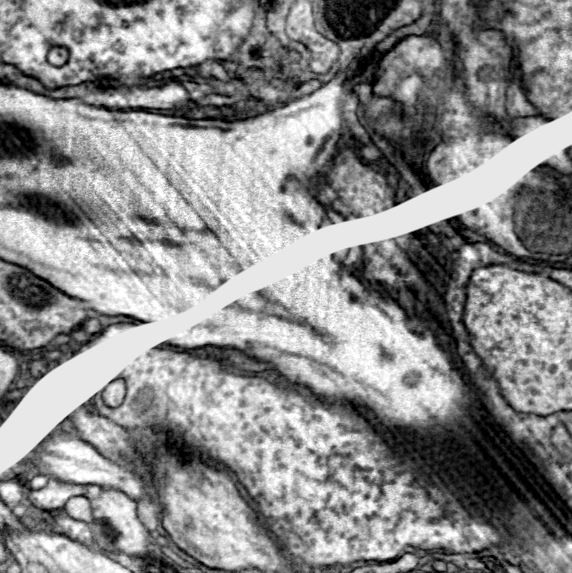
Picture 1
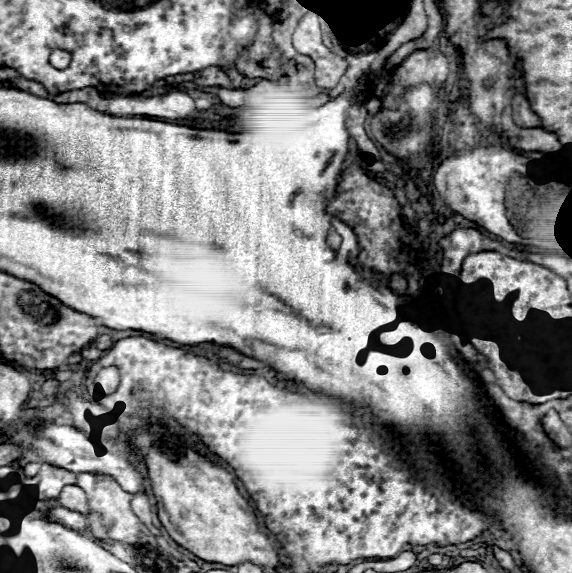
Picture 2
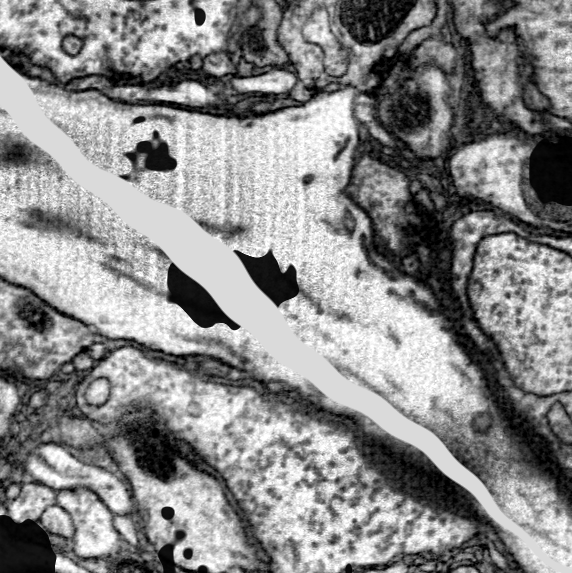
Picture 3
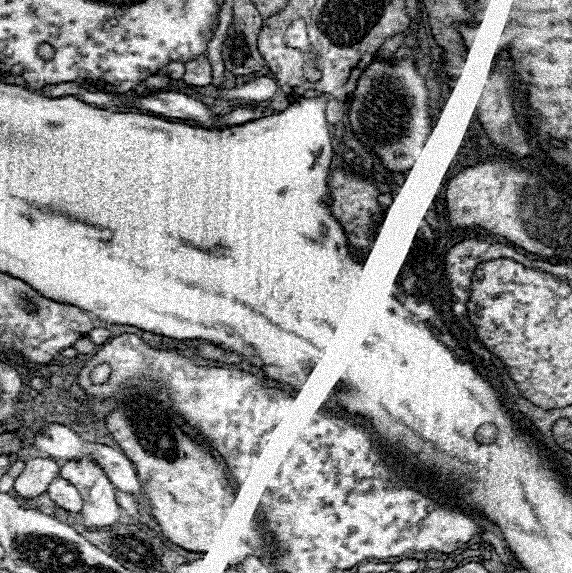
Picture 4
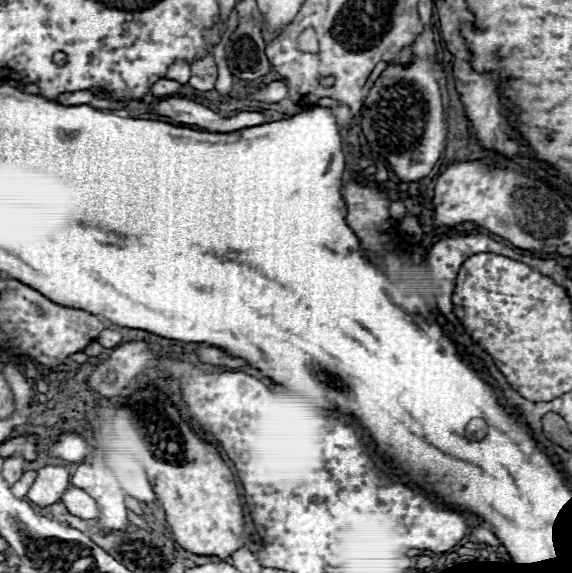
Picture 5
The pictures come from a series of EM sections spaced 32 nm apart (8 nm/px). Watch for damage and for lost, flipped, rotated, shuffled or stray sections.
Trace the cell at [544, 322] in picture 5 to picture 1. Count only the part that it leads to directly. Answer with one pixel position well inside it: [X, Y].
[525, 327]

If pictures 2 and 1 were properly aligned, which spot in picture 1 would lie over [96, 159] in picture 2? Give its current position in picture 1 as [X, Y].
[91, 151]

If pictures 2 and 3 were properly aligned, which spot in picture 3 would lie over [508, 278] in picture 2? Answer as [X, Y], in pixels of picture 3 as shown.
[523, 261]

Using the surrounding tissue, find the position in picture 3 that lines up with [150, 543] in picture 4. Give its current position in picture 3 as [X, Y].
[147, 566]

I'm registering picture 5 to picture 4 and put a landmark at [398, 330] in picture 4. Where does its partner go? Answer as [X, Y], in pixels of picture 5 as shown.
[385, 323]

